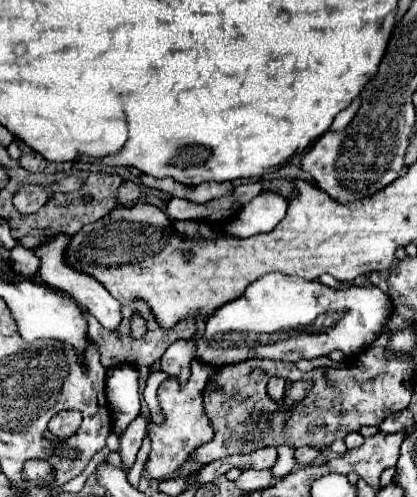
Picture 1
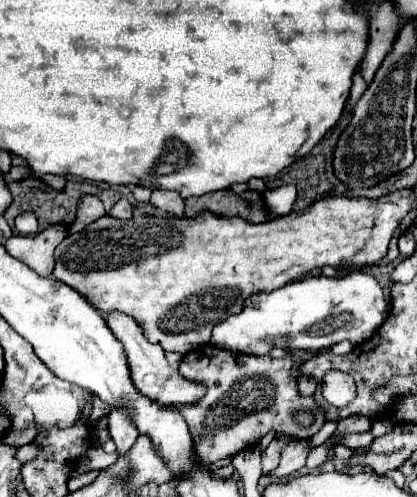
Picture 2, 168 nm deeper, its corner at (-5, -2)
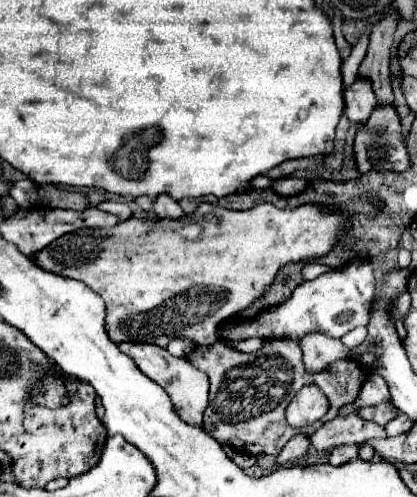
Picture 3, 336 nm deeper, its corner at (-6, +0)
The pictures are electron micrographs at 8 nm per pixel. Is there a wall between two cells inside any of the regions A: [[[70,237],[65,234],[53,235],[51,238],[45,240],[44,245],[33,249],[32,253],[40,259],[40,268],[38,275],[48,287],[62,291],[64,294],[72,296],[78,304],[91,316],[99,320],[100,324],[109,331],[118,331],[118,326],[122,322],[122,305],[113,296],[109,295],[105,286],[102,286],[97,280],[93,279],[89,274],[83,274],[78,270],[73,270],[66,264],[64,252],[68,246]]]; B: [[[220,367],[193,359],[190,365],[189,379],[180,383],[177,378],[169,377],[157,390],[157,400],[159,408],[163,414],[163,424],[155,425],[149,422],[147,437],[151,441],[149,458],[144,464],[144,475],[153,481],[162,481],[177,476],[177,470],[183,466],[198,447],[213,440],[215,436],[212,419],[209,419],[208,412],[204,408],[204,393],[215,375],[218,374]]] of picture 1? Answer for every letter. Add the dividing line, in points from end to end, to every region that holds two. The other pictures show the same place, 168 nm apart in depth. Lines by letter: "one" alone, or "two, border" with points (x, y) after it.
A: one
B: one

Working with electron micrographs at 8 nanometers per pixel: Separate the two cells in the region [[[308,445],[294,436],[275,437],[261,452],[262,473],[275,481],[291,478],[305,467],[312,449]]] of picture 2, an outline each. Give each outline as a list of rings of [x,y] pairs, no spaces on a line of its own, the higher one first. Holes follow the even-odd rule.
[[[294,436],[275,437],[261,452],[262,473],[267,474],[271,470],[275,470],[280,463],[282,449],[296,441],[298,439]]]
[[[296,441],[282,449],[280,463],[275,470],[267,473],[272,480],[280,481],[291,478],[300,468],[305,467],[308,453],[312,449],[307,441]]]

